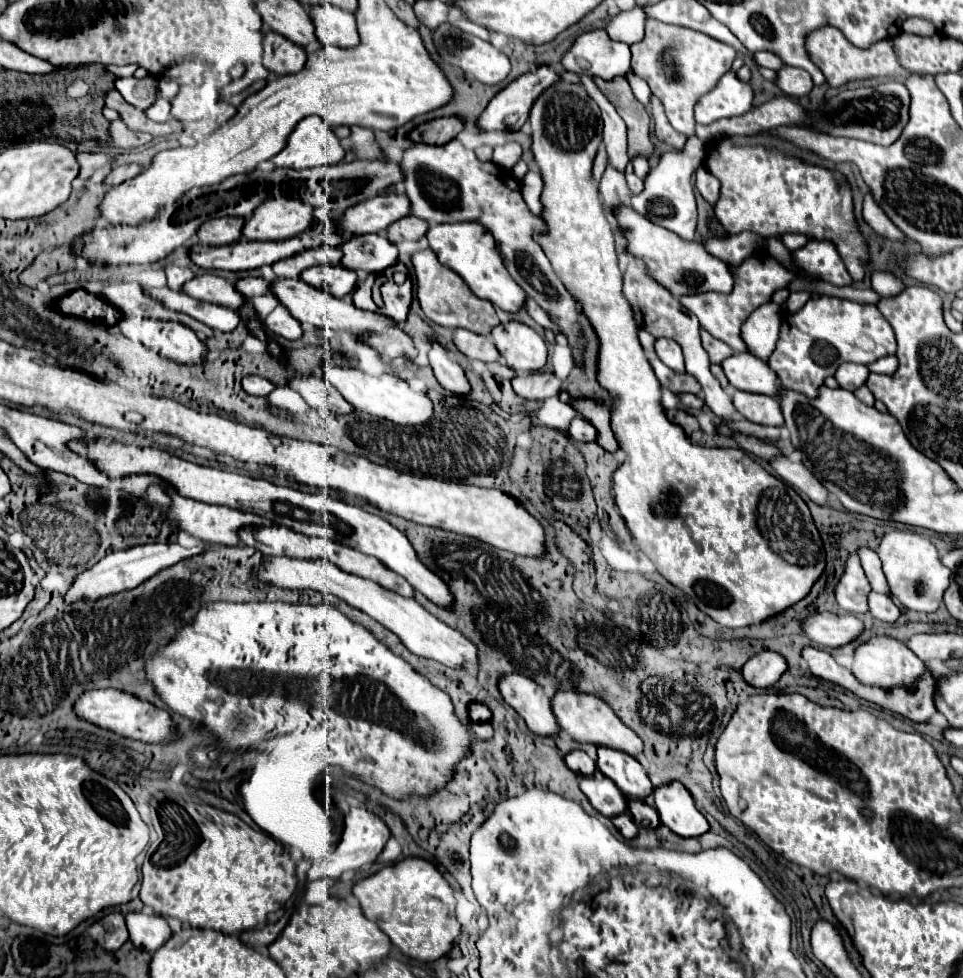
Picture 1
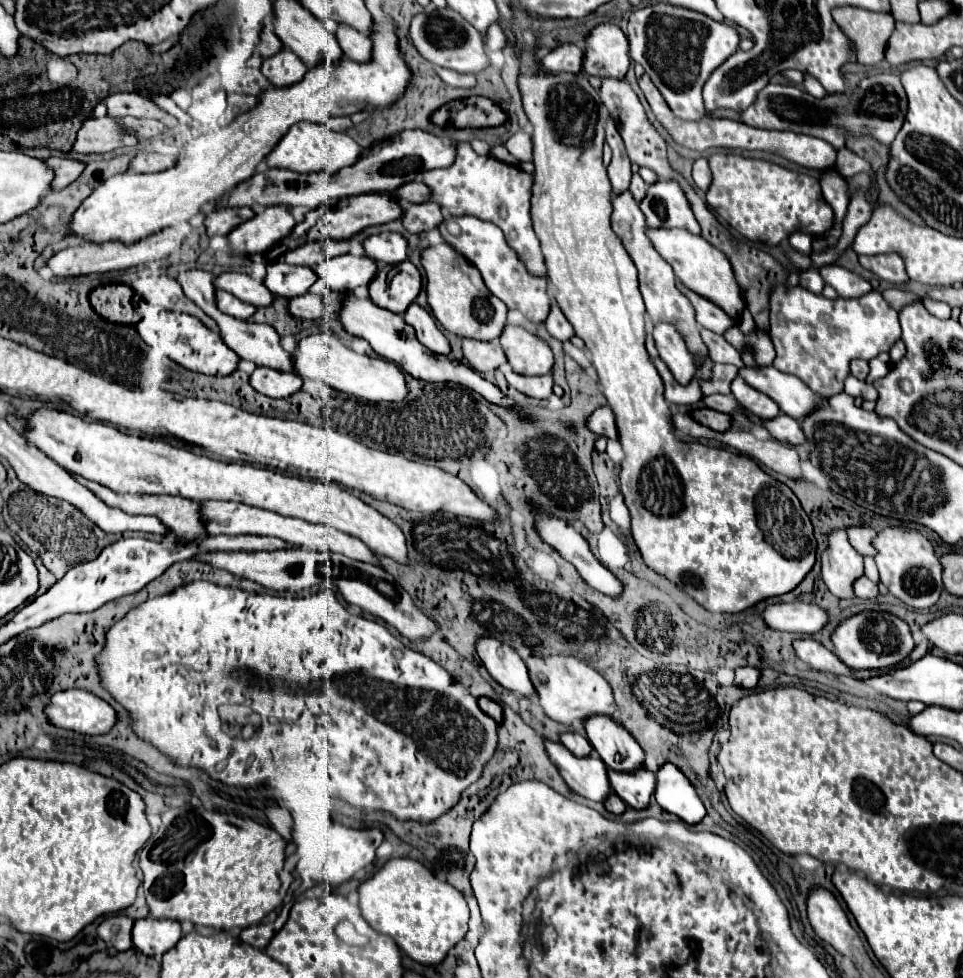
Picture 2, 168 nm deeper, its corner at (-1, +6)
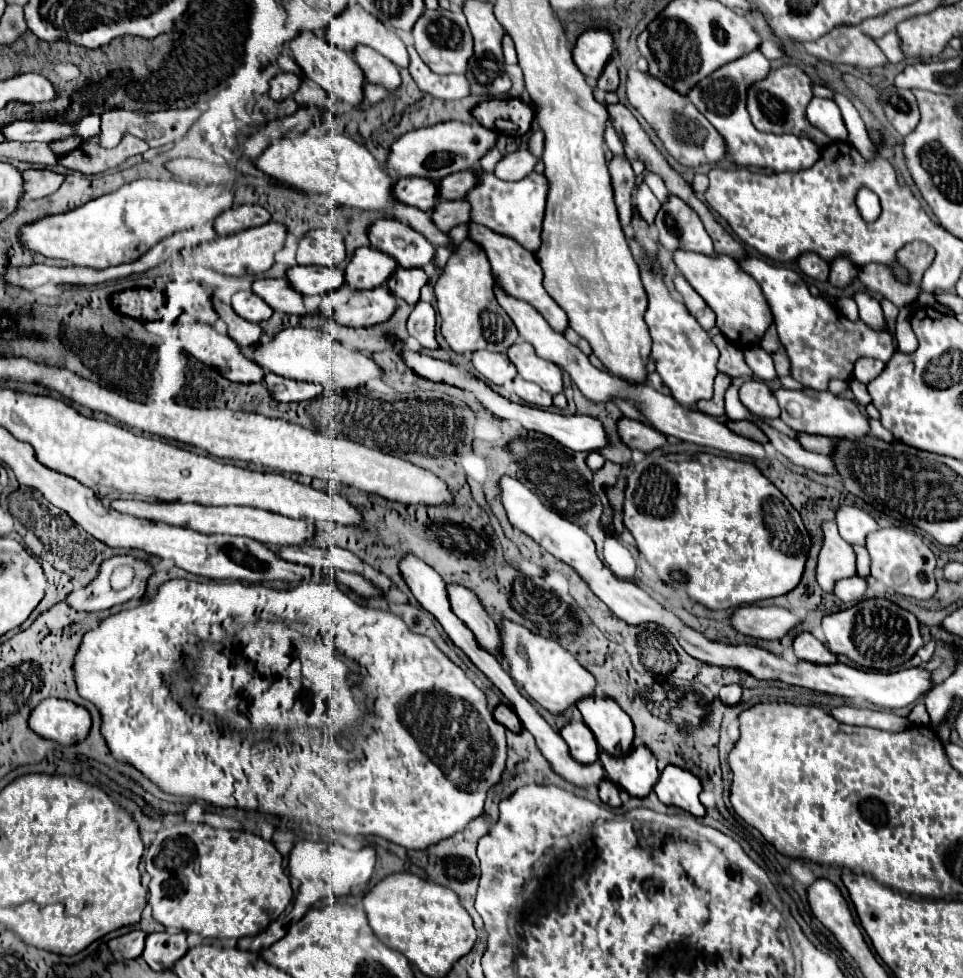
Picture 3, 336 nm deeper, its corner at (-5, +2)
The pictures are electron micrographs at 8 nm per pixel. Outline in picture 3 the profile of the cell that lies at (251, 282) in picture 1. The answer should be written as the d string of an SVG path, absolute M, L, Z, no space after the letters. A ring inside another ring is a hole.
M294 266L288 270L288 282L304 296L328 294L344 284L344 270L324 266Z

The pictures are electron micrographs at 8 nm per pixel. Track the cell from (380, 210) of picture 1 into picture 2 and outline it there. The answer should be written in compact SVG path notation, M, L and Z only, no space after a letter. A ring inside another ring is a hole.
M418 180L406 182L406 186L400 186L396 192L392 192L398 202L412 202L412 204L422 204L430 200L430 188Z

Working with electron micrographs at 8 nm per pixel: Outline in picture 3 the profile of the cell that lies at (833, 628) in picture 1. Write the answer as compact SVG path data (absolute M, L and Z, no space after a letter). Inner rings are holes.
M740 606L730 616L730 624L734 626L736 632L764 640L776 640L786 636L786 632L794 628L798 622L800 618L778 606L770 606L770 608Z

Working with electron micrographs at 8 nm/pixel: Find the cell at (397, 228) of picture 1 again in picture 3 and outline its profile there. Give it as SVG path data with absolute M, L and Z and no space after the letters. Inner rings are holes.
M440 200L432 218L442 232L450 232L454 226L470 222L470 204L466 200Z

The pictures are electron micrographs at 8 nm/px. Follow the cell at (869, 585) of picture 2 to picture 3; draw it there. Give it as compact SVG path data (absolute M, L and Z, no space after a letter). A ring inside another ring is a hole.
M852 576L852 578L842 578L836 582L834 586L834 596L842 602L860 602L864 598L866 592L866 582L860 576Z

